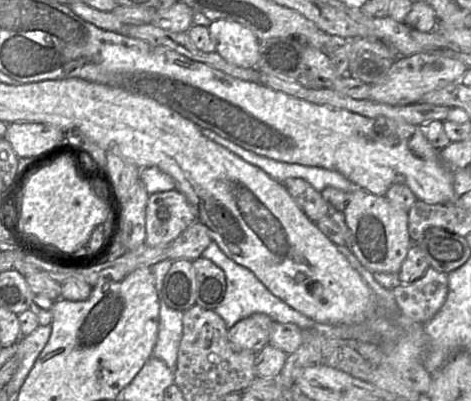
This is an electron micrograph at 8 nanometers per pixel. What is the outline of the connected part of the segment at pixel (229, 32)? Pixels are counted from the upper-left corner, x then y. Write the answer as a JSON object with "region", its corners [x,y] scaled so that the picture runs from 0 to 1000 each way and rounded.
{"region":[[[456,50],[442,70],[456,102],[456,130],[471,145],[507,167],[546,167],[550,100],[531,72],[486,50]]]}

